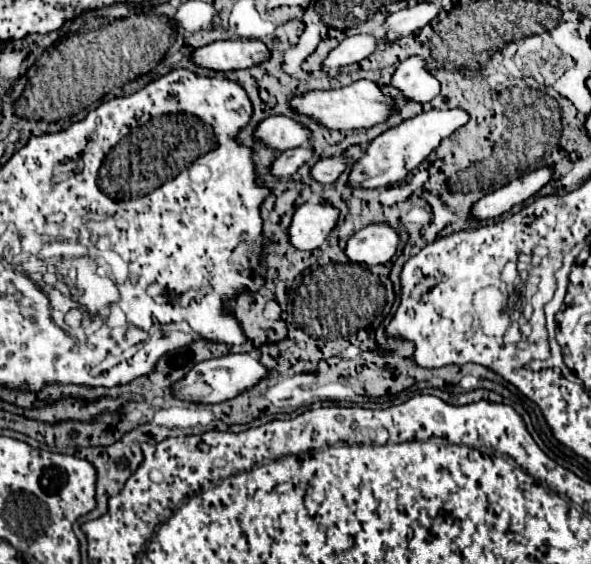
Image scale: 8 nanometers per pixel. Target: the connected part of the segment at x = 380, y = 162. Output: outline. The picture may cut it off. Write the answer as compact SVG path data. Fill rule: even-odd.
M455 108L455 110L429 110L423 114L417 114L409 120L403 120L401 124L385 130L377 138L373 138L359 160L351 164L349 170L349 184L361 184L361 188L383 188L387 184L393 184L401 178L405 178L413 168L417 168L447 136L451 136L457 128L467 124L469 116L467 112Z

